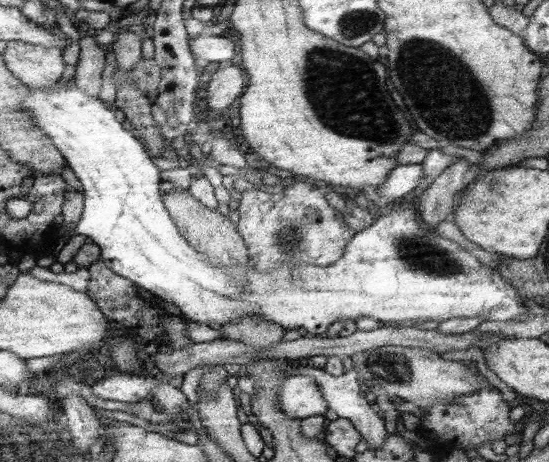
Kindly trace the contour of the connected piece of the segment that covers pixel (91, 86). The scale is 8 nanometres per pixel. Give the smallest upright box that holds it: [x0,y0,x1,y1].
[74,28,106,96]

